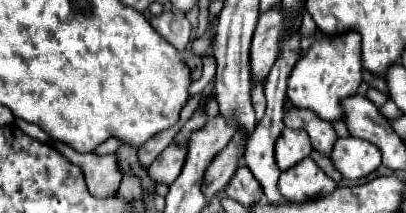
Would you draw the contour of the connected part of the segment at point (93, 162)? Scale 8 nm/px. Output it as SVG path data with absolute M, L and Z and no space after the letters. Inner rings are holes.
M51 143L51 145L85 171L87 189L91 195L107 197L119 189L121 169L119 169L115 153L111 153L111 155L77 153L73 147L67 147L65 143Z

